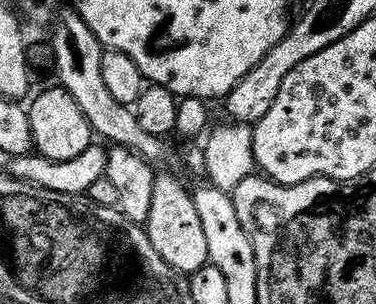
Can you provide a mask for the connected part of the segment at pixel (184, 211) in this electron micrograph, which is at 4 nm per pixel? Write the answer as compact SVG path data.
M154 175L151 186L151 206L147 210L144 225L151 246L159 250L159 258L167 262L178 274L188 274L199 270L209 263L207 241L203 234L203 225L199 222L199 214L195 214L193 193L184 188L173 176Z

